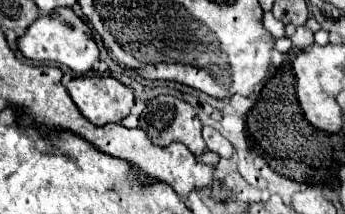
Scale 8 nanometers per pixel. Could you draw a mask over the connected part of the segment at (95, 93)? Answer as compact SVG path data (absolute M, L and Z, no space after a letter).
M75 77L67 91L93 125L121 123L133 107L133 91L113 77Z

